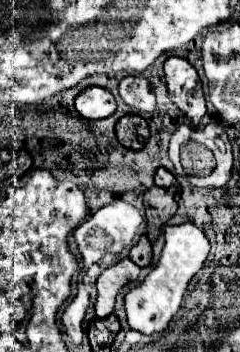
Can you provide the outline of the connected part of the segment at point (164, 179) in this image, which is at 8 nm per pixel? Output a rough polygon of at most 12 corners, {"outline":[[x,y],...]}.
{"outline":[[164,169],[156,171],[156,185],[168,189],[176,179]]}

